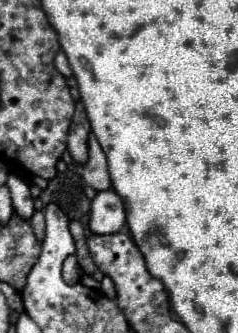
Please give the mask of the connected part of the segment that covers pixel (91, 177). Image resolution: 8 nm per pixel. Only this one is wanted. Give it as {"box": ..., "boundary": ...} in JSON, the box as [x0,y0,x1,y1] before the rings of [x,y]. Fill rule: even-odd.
{"box":[79,134,111,192],"boundary":[[[89,134],[89,162],[79,168],[79,174],[97,192],[111,188],[111,178],[109,178],[109,172],[107,172],[105,152],[101,150],[101,146],[99,146],[99,142],[93,134]]]}

